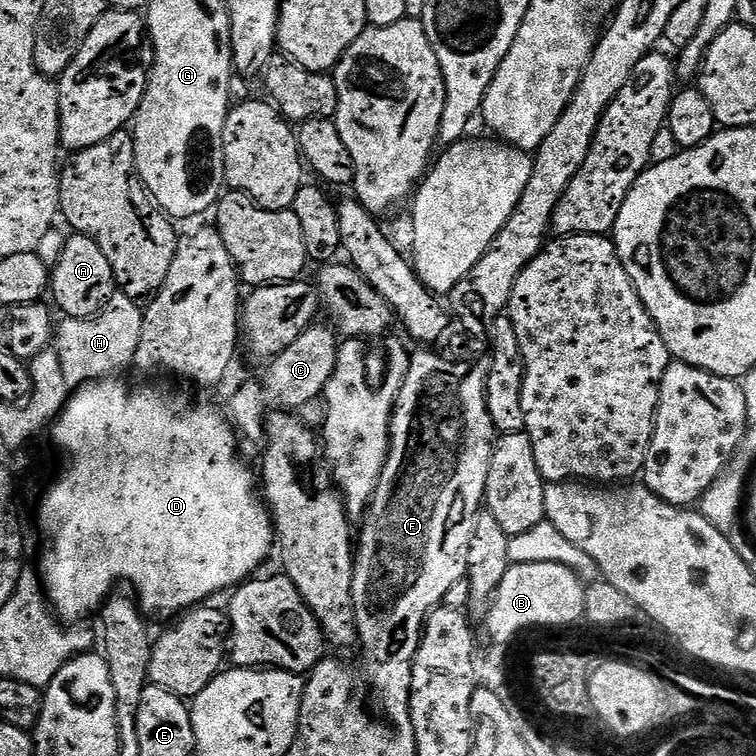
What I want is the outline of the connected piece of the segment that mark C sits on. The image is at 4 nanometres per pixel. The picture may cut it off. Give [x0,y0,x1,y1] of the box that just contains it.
[226,327,338,444]

